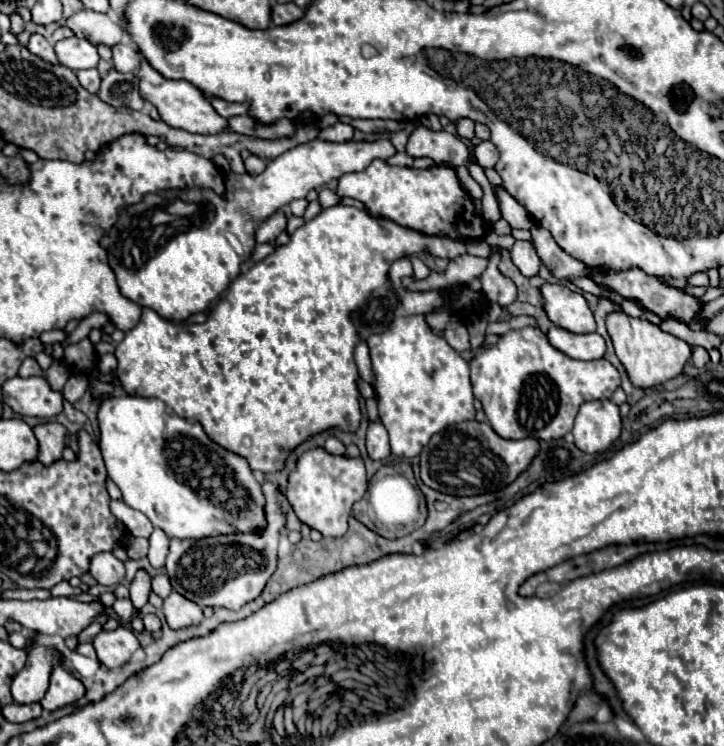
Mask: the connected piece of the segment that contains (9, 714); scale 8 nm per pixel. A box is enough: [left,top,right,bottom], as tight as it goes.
[2,702,42,722]

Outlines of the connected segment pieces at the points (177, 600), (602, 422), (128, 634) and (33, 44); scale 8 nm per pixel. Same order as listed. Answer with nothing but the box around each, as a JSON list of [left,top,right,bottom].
[[164,592,204,630],[572,400,620,454],[94,626,140,668],[28,34,58,64]]

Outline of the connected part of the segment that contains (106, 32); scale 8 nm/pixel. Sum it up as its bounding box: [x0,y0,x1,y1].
[66,8,124,48]

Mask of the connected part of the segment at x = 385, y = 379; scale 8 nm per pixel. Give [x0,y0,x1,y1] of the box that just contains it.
[368,316,474,458]

